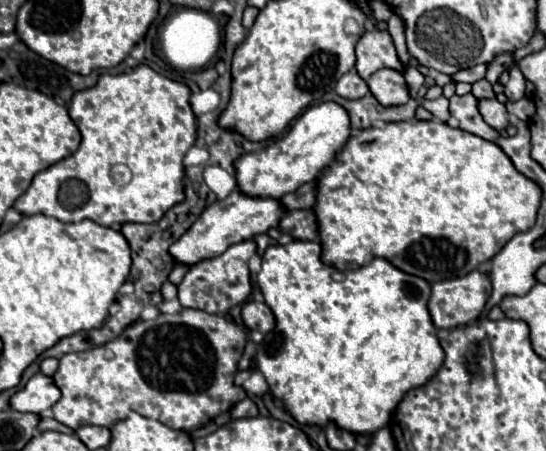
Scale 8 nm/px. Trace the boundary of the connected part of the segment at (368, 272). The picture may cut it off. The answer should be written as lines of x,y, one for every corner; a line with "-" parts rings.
292,241
288,245
274,245
264,251
262,269
256,277
256,283
264,295
266,305
272,309
272,313
276,317
276,327
264,335
264,341
256,349
254,361
256,361
256,369
266,377
272,397
282,401
284,407
288,409
288,413
300,425
318,425
324,429
324,423
328,423
328,419
336,419
336,427
344,427
344,431
352,431
354,435
372,435
372,431
380,431
380,427
388,427
390,417
392,417
396,405
400,403
400,399
412,387
422,387
424,383
430,383
444,363
444,351
438,343
436,327
434,327
428,307
426,307
428,299
430,299
430,285
420,277
402,273
400,269
390,265
386,259
372,259
368,265
352,269
352,271
344,271
344,273
336,270
332,274
332,271
334,271
332,267
328,267
320,261
320,243
314,243
314,241

